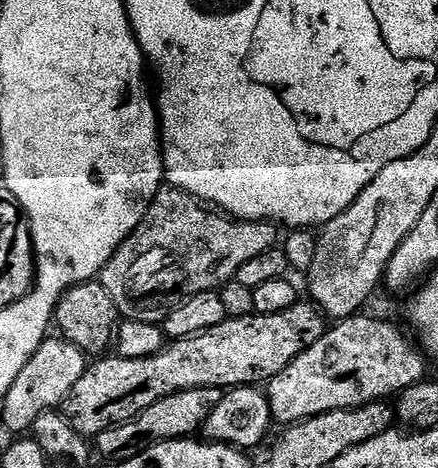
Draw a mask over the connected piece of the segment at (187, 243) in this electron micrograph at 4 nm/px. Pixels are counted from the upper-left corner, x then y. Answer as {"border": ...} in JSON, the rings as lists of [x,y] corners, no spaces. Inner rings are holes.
{"border":[[[165,185],[161,187],[159,193],[154,197],[146,217],[140,222],[136,232],[128,239],[128,242],[123,243],[114,253],[114,257],[110,257],[110,261],[98,276],[98,282],[104,286],[106,293],[110,293],[110,297],[114,297],[114,305],[119,309],[121,316],[125,320],[133,319],[134,321],[146,321],[147,323],[160,325],[163,324],[167,315],[174,313],[174,309],[181,307],[190,297],[207,291],[219,291],[227,283],[233,282],[238,269],[242,269],[242,265],[246,265],[246,261],[251,261],[253,257],[258,257],[258,253],[266,253],[271,247],[277,246],[276,231],[278,231],[278,227],[275,223],[245,223],[243,219],[233,219],[227,214],[201,203],[198,197],[194,197],[182,189]]]}

